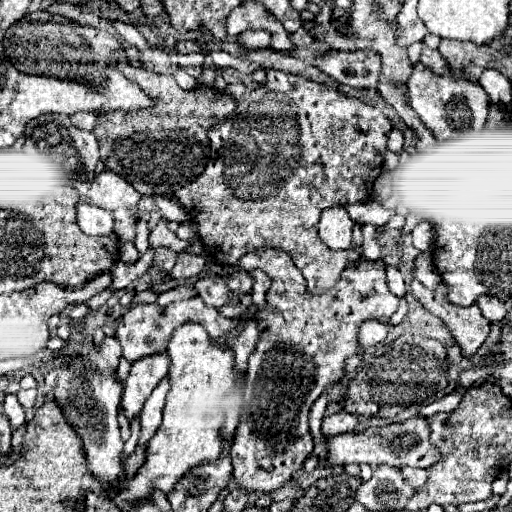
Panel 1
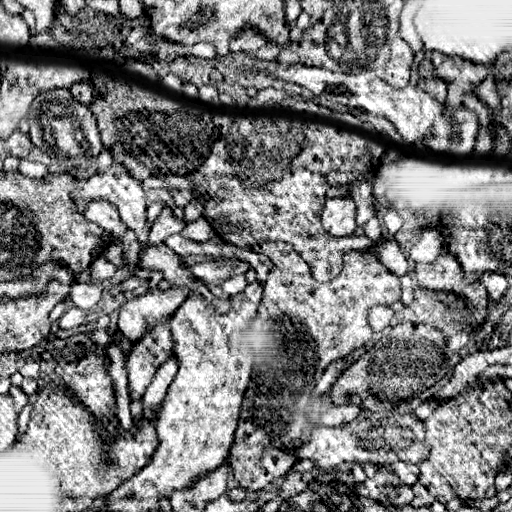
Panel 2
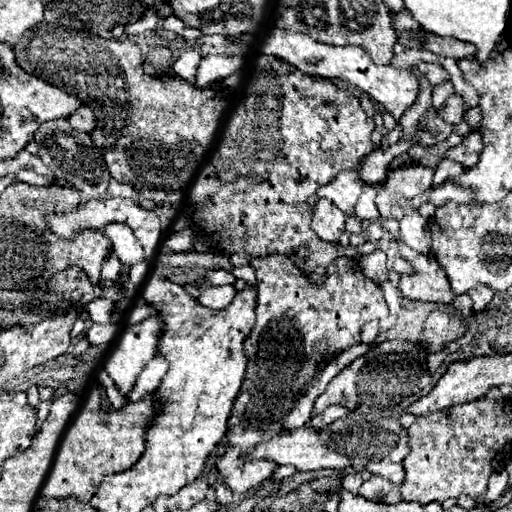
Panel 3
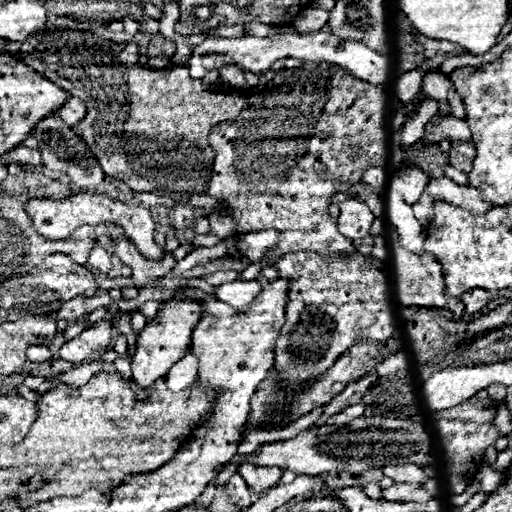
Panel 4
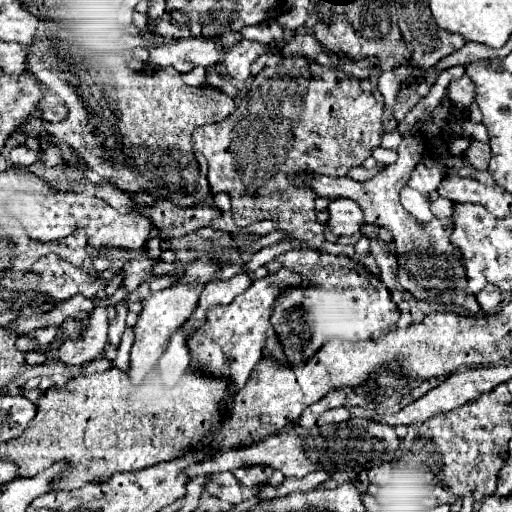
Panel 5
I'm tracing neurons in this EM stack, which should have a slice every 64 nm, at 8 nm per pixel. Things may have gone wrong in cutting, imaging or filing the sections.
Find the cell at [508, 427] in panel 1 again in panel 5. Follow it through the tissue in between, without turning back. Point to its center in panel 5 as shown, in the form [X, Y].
[443, 459]

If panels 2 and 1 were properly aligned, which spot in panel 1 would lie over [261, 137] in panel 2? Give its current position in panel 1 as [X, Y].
[257, 153]

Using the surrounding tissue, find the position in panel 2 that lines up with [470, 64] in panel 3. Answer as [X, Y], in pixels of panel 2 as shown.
[476, 84]

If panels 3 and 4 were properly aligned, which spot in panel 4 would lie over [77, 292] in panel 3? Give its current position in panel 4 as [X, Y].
[62, 284]

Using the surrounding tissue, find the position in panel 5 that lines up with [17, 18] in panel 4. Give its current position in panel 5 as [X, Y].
[7, 19]

